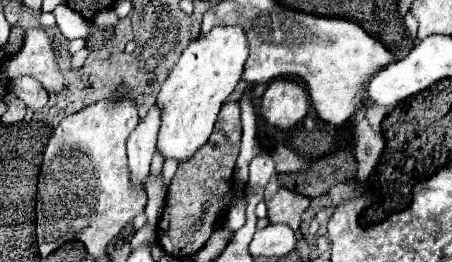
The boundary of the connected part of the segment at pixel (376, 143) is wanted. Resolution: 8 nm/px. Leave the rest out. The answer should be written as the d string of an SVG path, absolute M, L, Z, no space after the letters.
M363 118L357 126L355 126L355 158L357 158L357 180L359 182L367 182L369 176L375 172L379 158L383 154L385 148L385 138L375 134L371 130L371 126L367 124L367 120Z

